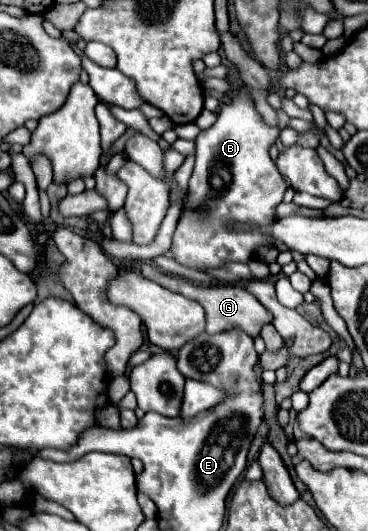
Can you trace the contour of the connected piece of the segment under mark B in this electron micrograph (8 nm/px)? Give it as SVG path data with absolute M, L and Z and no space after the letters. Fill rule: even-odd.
M241 92L241 94L237 94L237 98L231 100L229 106L221 106L221 110L217 114L217 122L209 130L203 130L195 140L197 160L195 160L193 174L189 178L187 204L183 204L181 218L177 222L177 228L173 234L173 244L171 244L175 262L179 262L187 268L207 272L207 270L217 270L229 262L249 262L255 256L255 250L261 246L273 246L281 252L287 250L287 248L283 248L283 244L275 244L275 240L267 240L267 236L263 236L263 232L255 232L255 228L235 230L229 226L231 222L245 224L245 226L247 226L247 222L251 222L251 224L259 226L259 224L273 224L277 220L275 208L281 204L283 194L287 190L283 176L279 174L273 160L269 158L269 146L275 142L277 136L279 136L279 130L263 124L261 116L255 112L253 100L247 94ZM213 176L219 176L223 180L223 188L219 192L213 190L213 186L211 186Z

